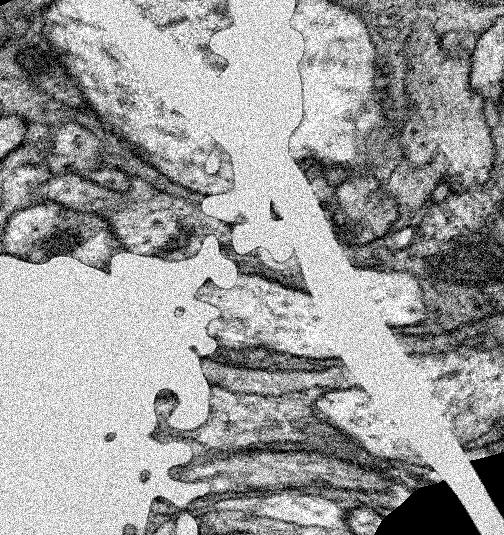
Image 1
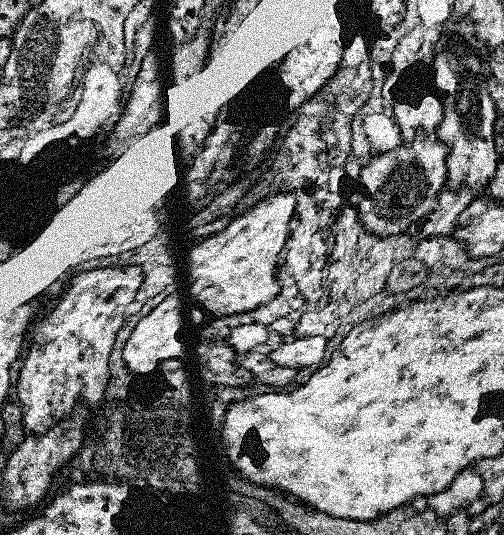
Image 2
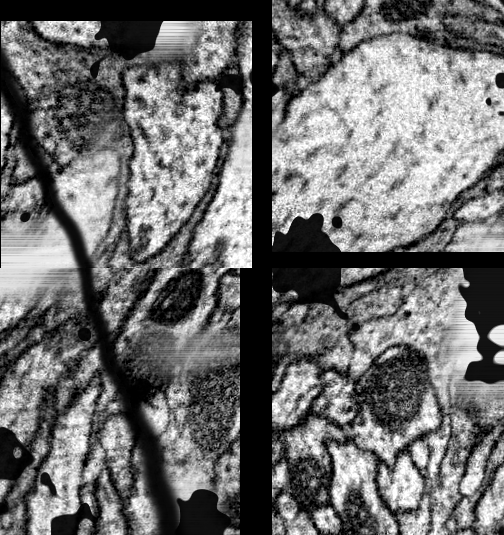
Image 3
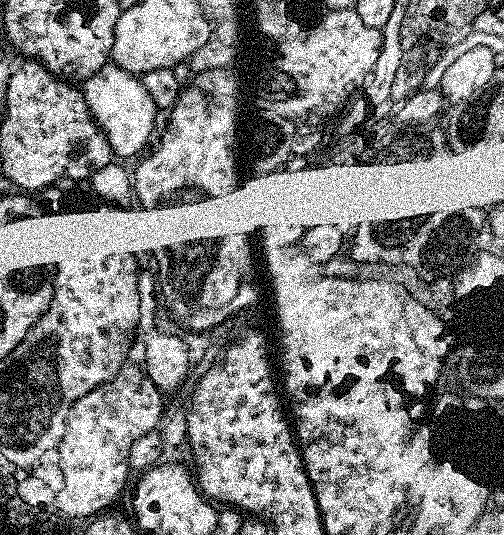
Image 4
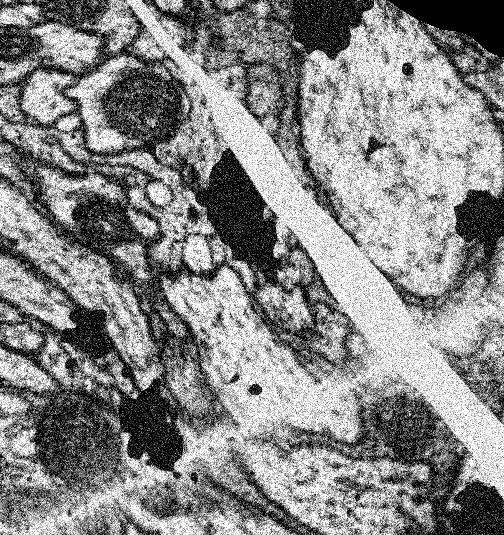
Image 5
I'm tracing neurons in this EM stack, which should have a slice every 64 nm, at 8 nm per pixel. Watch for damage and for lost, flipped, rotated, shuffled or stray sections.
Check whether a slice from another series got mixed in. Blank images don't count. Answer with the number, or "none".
4

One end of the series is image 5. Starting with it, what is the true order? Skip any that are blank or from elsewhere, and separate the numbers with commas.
5, 3, 2, 1

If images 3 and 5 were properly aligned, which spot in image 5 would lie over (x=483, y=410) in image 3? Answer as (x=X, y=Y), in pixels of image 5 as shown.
(x=91, y=202)

